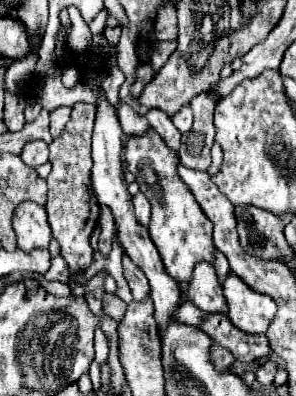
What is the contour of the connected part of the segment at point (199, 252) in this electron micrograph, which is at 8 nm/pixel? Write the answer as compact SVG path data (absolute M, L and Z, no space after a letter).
M150 130L144 136L132 136L126 140L126 164L132 174L136 174L136 182L140 192L148 198L152 206L150 216L150 236L156 244L166 274L172 276L178 284L192 280L192 270L198 262L206 260L214 264L214 240L212 240L212 222L202 214L198 202L194 202L192 192L176 174L178 154L170 150L156 130Z

